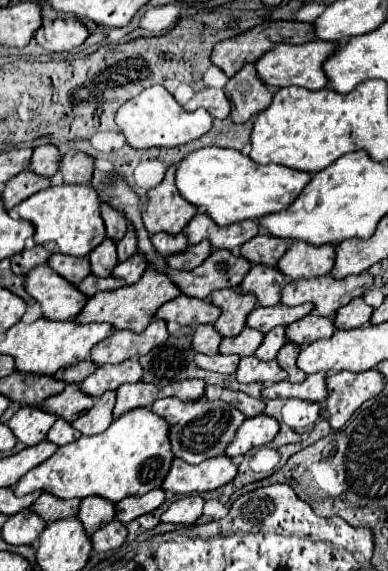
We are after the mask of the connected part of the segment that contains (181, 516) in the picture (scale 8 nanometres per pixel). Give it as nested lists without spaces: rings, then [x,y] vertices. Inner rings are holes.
[[[199,496],[179,498],[179,500],[175,500],[175,502],[167,508],[167,512],[161,514],[161,522],[191,526],[191,524],[195,524],[195,520],[201,516],[203,504],[205,504],[205,500],[199,498]]]

